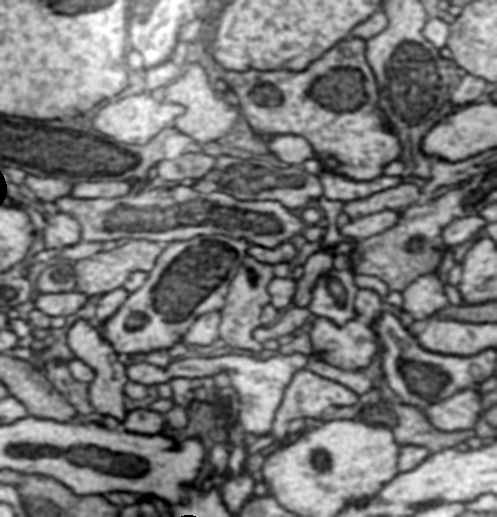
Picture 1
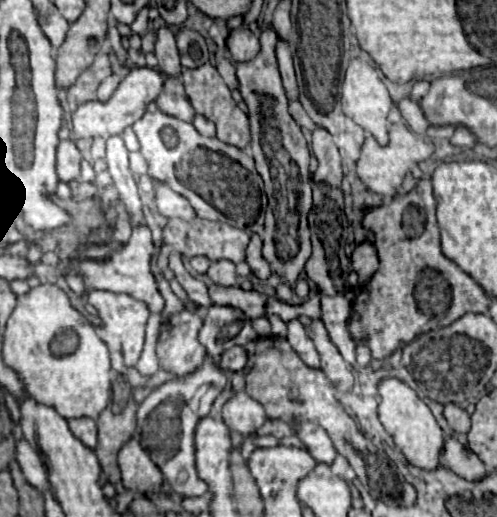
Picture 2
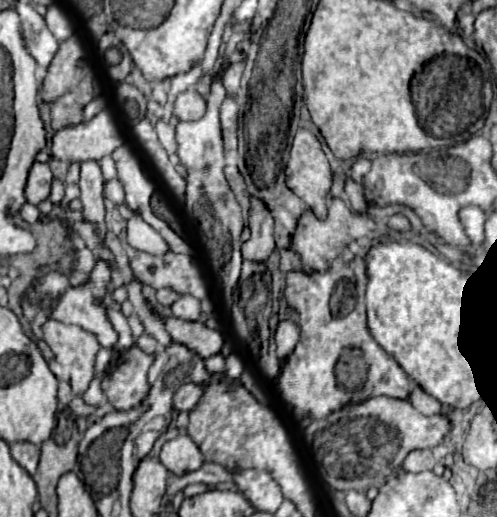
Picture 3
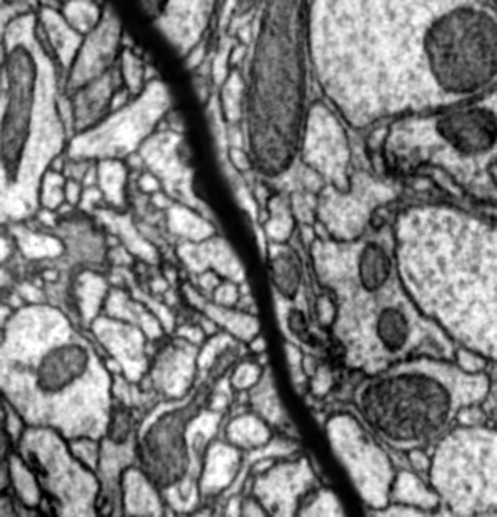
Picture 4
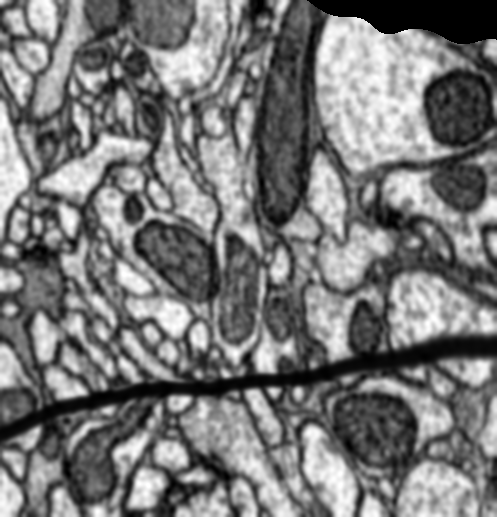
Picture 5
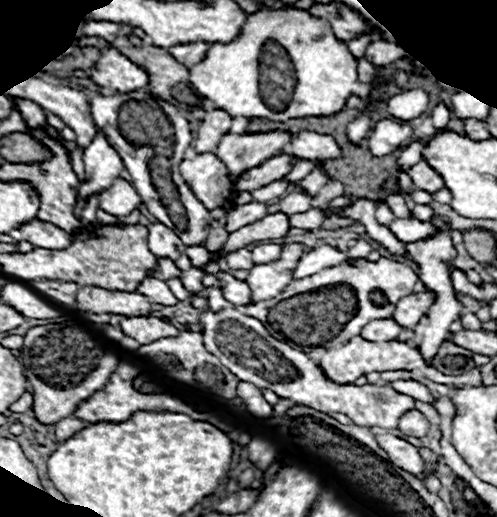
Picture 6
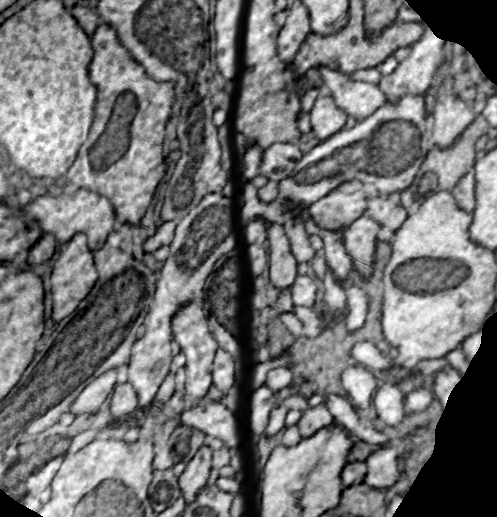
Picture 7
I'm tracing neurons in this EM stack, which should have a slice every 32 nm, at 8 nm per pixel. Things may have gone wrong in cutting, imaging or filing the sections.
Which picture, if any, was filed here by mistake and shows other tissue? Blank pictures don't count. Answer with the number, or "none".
none

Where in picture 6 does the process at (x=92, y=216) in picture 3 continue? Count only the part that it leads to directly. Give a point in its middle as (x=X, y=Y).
(x=408, y=230)

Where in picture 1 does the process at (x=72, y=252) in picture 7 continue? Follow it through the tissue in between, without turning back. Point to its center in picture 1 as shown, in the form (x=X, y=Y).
(x=134, y=119)

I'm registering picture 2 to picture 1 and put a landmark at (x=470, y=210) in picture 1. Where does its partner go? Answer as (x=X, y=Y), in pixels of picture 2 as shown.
(x=337, y=443)

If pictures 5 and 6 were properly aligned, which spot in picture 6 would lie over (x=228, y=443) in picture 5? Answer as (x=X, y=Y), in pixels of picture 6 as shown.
(x=102, y=254)

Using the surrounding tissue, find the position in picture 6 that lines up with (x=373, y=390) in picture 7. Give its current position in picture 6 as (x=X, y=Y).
(x=392, y=121)

